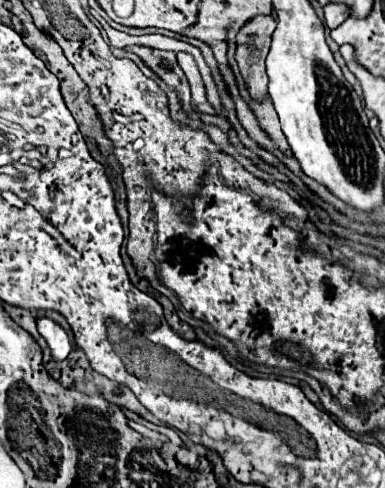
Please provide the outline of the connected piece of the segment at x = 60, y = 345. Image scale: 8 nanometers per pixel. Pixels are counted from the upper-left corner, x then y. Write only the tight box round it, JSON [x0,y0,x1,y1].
[36,315,72,361]

